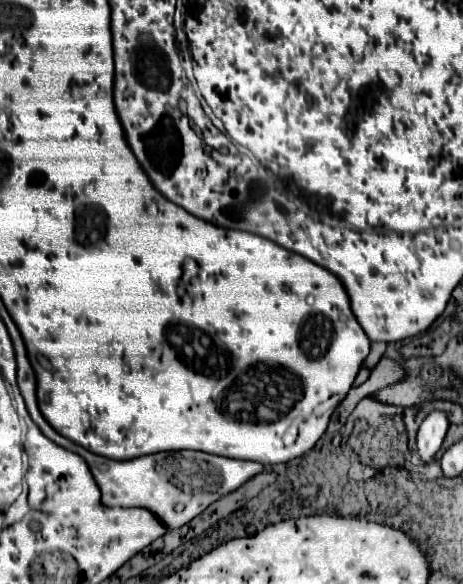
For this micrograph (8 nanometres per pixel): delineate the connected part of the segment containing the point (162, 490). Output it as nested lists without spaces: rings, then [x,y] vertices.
[[[21,370],[23,374],[19,376],[19,388],[25,398],[27,410],[33,418],[33,422],[41,428],[41,432],[51,438],[55,444],[79,454],[85,458],[99,490],[101,490],[101,500],[105,506],[141,506],[151,510],[167,528],[179,528],[187,524],[191,518],[201,514],[209,504],[219,500],[221,496],[237,490],[241,484],[251,480],[253,476],[263,472],[263,464],[259,462],[247,462],[247,460],[233,460],[233,458],[223,458],[223,456],[213,456],[205,452],[195,452],[195,450],[183,450],[183,452],[157,452],[157,454],[147,454],[139,456],[133,460],[111,460],[99,454],[93,454],[79,444],[63,438],[57,434],[47,420],[41,416],[37,408],[37,398],[35,398],[35,384],[33,384],[33,374],[29,370]]]

